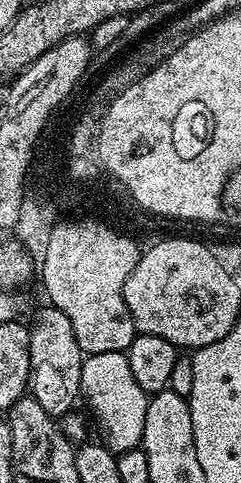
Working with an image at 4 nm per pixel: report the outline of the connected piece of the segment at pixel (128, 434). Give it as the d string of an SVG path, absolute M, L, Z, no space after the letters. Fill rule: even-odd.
M102 351L101 353L90 353L83 358L81 367L80 392L82 401L92 408L92 417L96 420L96 429L100 432L99 444L106 446L109 451L117 455L128 452L131 449L141 448L144 439L144 428L146 427L146 407L150 394L138 385L134 374L130 369L127 352Z

